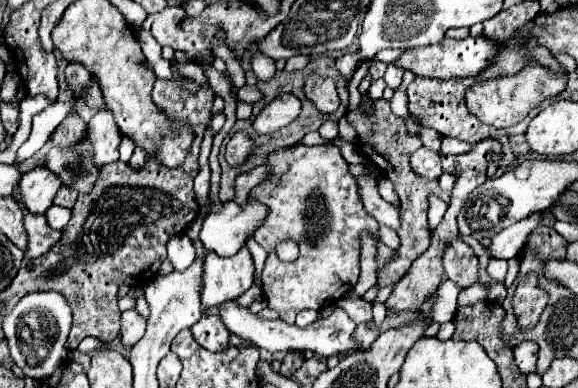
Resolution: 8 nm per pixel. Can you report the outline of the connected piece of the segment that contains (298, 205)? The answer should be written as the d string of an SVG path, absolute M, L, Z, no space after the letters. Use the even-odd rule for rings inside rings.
M293 144L277 148L265 158L265 166L271 168L269 176L251 188L251 202L265 204L269 208L267 218L259 224L253 238L267 250L267 262L263 268L263 296L269 308L279 312L279 318L287 324L295 324L299 310L321 310L333 306L355 286L361 272L361 234L373 234L377 242L377 270L397 258L397 250L385 246L379 240L379 224L367 214L355 178L347 170L347 162L341 150L333 144L307 146ZM293 240L299 246L299 258L283 262L277 256L277 244Z

